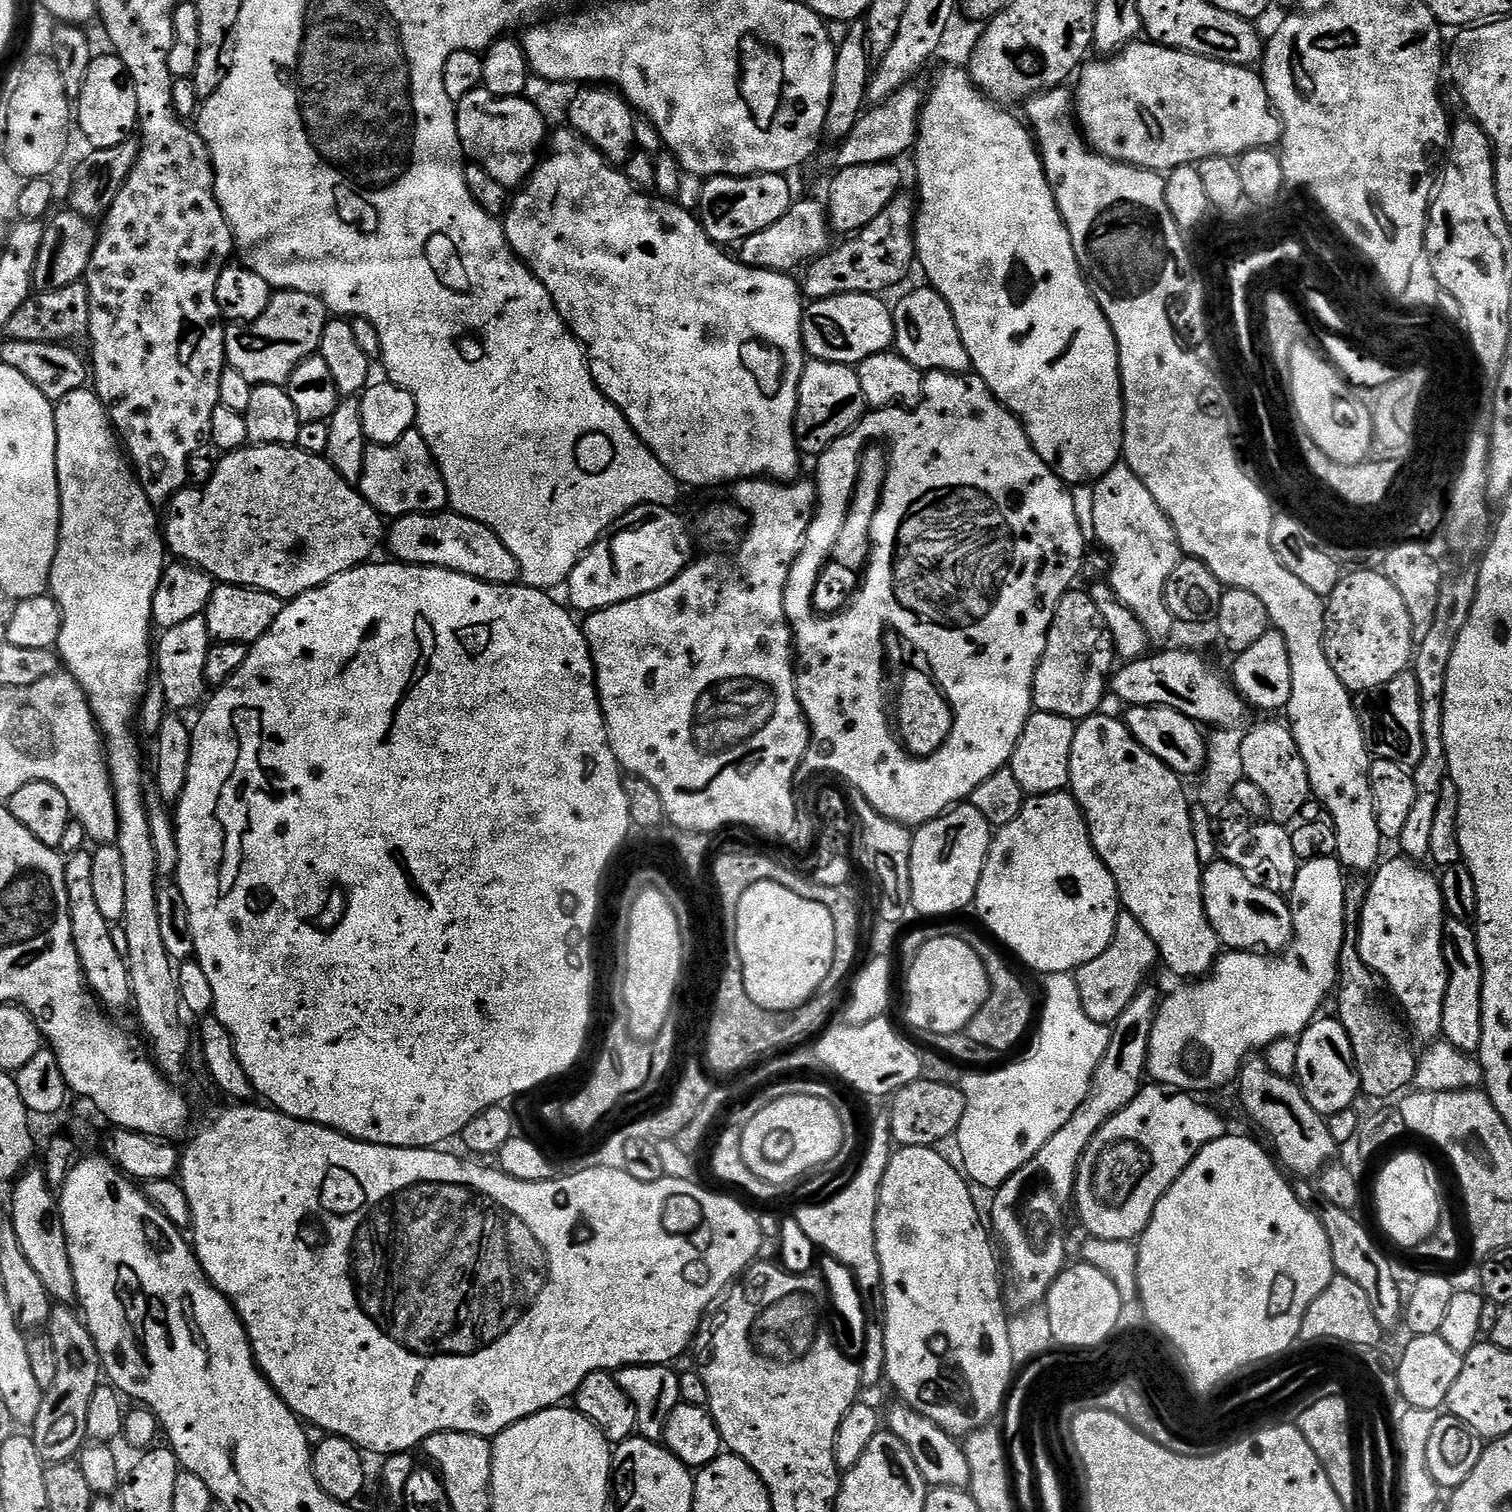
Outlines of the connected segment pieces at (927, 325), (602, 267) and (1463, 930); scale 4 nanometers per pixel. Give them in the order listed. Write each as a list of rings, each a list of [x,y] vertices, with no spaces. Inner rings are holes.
[[[930,286],[923,287],[906,293],[891,309],[896,331],[895,351],[906,358],[910,366],[919,368],[925,374],[967,373],[972,366],[970,354],[966,354],[966,346],[962,346],[962,334],[958,334],[958,326],[954,322],[950,306],[942,298],[942,294],[938,294]]]
[[[571,128],[555,129],[550,140],[553,156],[545,155],[536,165],[526,183],[511,197],[508,211],[502,217],[504,233],[513,252],[528,265],[550,294],[558,314],[568,329],[584,345],[588,357],[588,369],[602,394],[630,422],[640,441],[648,447],[670,470],[673,478],[681,485],[693,484],[696,488],[712,488],[715,484],[735,485],[741,480],[771,478],[777,482],[797,479],[802,453],[796,446],[794,422],[798,386],[804,373],[806,351],[803,344],[803,314],[806,307],[802,299],[802,288],[783,272],[771,272],[765,268],[747,268],[739,259],[727,256],[725,249],[715,244],[691,211],[682,209],[671,199],[659,195],[639,192],[624,177],[619,167],[609,164],[590,142],[576,135]]]
[[[1451,918],[1444,922],[1444,957],[1448,963],[1446,1006],[1442,1006],[1442,1036],[1460,1052],[1479,1053],[1482,1042],[1482,982],[1484,971],[1476,945],[1476,933],[1469,925]]]

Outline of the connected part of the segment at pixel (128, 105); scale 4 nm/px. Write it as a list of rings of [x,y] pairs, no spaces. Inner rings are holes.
[[[114,54],[107,55],[97,55],[93,59],[74,112],[81,134],[92,143],[93,149],[118,146],[138,128],[138,98],[134,94],[132,80],[119,58]]]

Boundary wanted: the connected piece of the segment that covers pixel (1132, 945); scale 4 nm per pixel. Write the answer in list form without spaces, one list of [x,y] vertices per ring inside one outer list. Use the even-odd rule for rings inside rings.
[[[1121,911],[1116,920],[1116,933],[1110,946],[1106,946],[1106,950],[1102,950],[1102,954],[1098,954],[1094,962],[1086,962],[1074,973],[1078,994],[1082,998],[1082,1010],[1086,1010],[1086,1014],[1090,1014],[1094,1022],[1109,1026],[1115,1024],[1117,1018],[1126,1010],[1126,1006],[1130,1006],[1140,989],[1145,987],[1147,980],[1144,979],[1157,964],[1158,953],[1154,946],[1154,938],[1150,938],[1150,934],[1142,930],[1134,914]]]

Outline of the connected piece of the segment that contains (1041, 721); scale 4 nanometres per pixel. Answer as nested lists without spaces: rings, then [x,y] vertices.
[[[1033,711],[1022,730],[1022,738],[1018,738],[1018,746],[1014,746],[1014,754],[1010,767],[1014,770],[1014,778],[1022,785],[1028,796],[1045,796],[1051,792],[1062,792],[1069,787],[1070,750],[1074,746],[1076,724],[1058,714],[1046,714]]]

